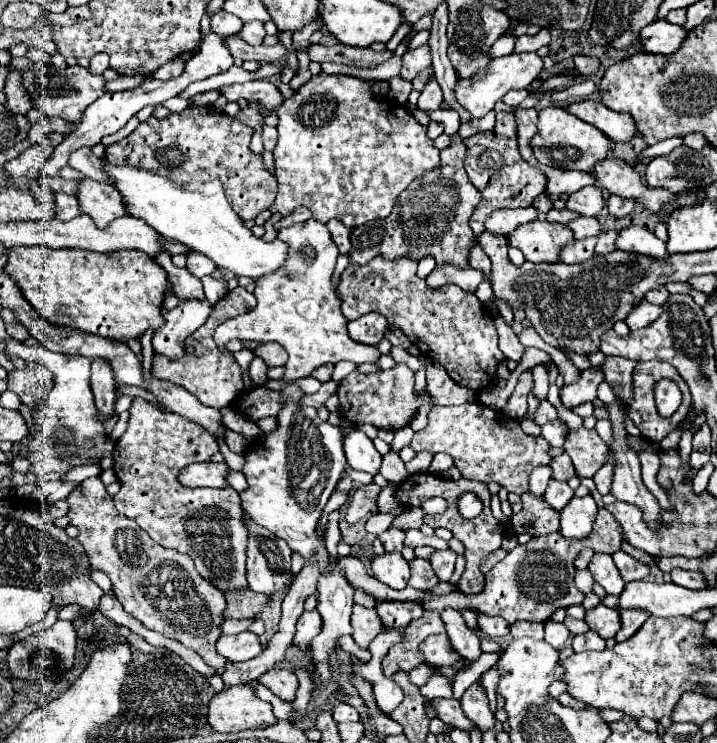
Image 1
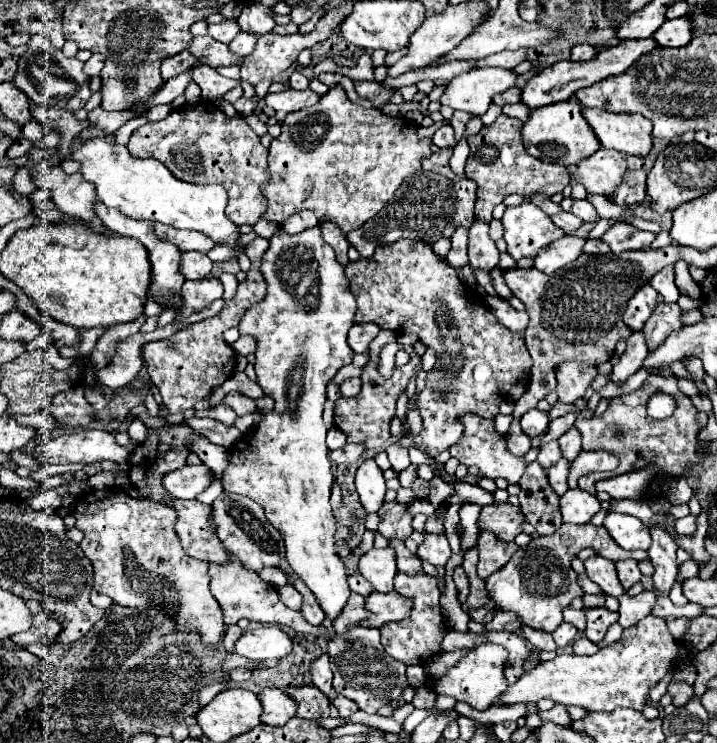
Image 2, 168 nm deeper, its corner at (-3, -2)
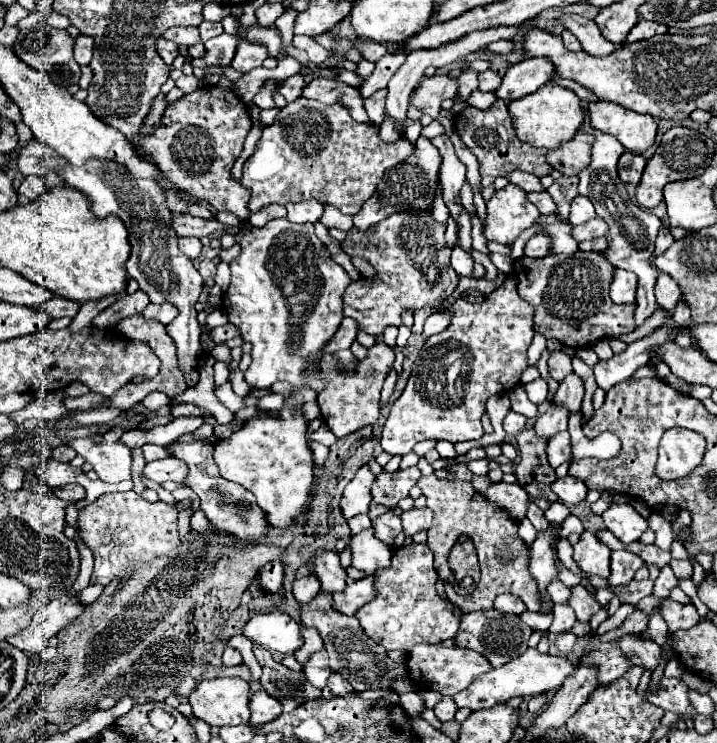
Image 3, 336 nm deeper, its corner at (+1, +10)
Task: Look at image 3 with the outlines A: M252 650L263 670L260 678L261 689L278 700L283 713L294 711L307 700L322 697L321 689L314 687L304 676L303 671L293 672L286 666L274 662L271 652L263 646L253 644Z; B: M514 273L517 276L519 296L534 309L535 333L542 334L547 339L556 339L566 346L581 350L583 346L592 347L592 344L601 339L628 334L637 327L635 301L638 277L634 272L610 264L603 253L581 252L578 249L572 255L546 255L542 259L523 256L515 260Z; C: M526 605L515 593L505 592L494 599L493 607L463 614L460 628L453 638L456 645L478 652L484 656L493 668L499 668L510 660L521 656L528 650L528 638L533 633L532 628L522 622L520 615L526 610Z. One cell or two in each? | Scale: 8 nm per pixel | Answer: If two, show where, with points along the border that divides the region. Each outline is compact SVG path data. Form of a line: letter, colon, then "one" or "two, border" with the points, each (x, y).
A: one
B: two, border (615, 267), (610, 276), (609, 297), (619, 304), (634, 303)
C: two, border (492, 607), (496, 607), (500, 611), (519, 615)

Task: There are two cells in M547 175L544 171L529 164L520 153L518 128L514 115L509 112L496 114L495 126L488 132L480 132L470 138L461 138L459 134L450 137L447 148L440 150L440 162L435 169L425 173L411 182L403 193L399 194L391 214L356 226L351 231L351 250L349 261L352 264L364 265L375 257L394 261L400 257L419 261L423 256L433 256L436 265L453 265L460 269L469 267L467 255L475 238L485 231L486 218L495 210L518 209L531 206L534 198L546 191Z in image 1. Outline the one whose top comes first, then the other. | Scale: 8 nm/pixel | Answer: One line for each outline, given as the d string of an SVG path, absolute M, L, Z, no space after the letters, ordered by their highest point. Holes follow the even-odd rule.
M497 113L495 126L491 130L465 138L464 144L467 149L464 159L465 170L469 180L481 194L479 205L476 206L474 213L471 213L469 221L476 237L483 234L486 218L495 210L527 208L536 196L546 191L547 175L521 156L518 128L512 113Z
M458 133L453 134L448 147L440 150L439 165L425 170L419 179L399 194L391 214L352 228L350 263L364 265L375 257L383 257L386 261L400 257L419 261L423 256L433 256L436 265L453 265L460 269L469 267L467 255L476 238L469 221L471 213L479 205L481 194L465 170L466 153L464 139Z

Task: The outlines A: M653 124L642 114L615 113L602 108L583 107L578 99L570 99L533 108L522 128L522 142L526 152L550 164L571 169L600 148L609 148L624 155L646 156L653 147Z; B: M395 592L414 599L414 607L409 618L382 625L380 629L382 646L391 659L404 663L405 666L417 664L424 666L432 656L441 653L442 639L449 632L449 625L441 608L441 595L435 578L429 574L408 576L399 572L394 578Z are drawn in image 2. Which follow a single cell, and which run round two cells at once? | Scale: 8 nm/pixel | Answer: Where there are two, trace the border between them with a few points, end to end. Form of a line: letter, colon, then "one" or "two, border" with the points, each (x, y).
A: two, border (583, 107), (580, 110), (581, 116), (602, 146)
B: one

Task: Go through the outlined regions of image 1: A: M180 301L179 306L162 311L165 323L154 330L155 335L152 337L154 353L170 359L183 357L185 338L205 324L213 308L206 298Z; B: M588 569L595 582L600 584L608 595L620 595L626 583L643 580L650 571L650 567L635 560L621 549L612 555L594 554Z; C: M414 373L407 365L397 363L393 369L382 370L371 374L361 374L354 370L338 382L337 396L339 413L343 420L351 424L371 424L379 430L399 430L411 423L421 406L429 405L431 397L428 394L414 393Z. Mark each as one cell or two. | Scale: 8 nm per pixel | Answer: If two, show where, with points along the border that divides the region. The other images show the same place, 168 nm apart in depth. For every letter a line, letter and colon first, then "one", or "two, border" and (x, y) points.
A: one
B: two, border (612, 555), (616, 570), (626, 582)
C: one

